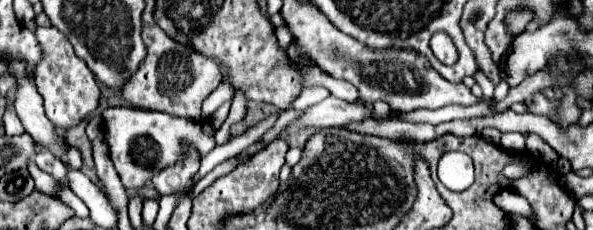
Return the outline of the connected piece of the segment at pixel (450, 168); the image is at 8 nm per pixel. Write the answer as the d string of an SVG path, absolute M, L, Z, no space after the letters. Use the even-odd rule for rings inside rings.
M445 152L437 166L439 180L449 190L467 190L473 184L473 160L463 152Z

